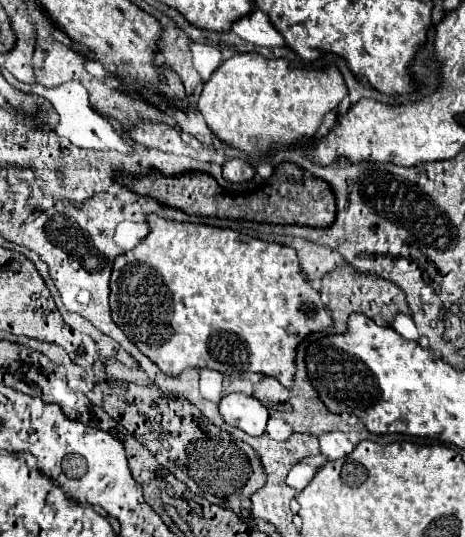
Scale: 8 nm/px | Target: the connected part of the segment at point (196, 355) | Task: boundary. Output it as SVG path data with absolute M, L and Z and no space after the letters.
M153 213L147 215L147 225L147 237L115 259L109 295L113 321L139 351L167 375L179 375L191 367L207 367L223 375L255 371L291 387L295 347L307 333L331 325L319 293L301 279L297 253L291 247L245 237L233 229L177 223Z

